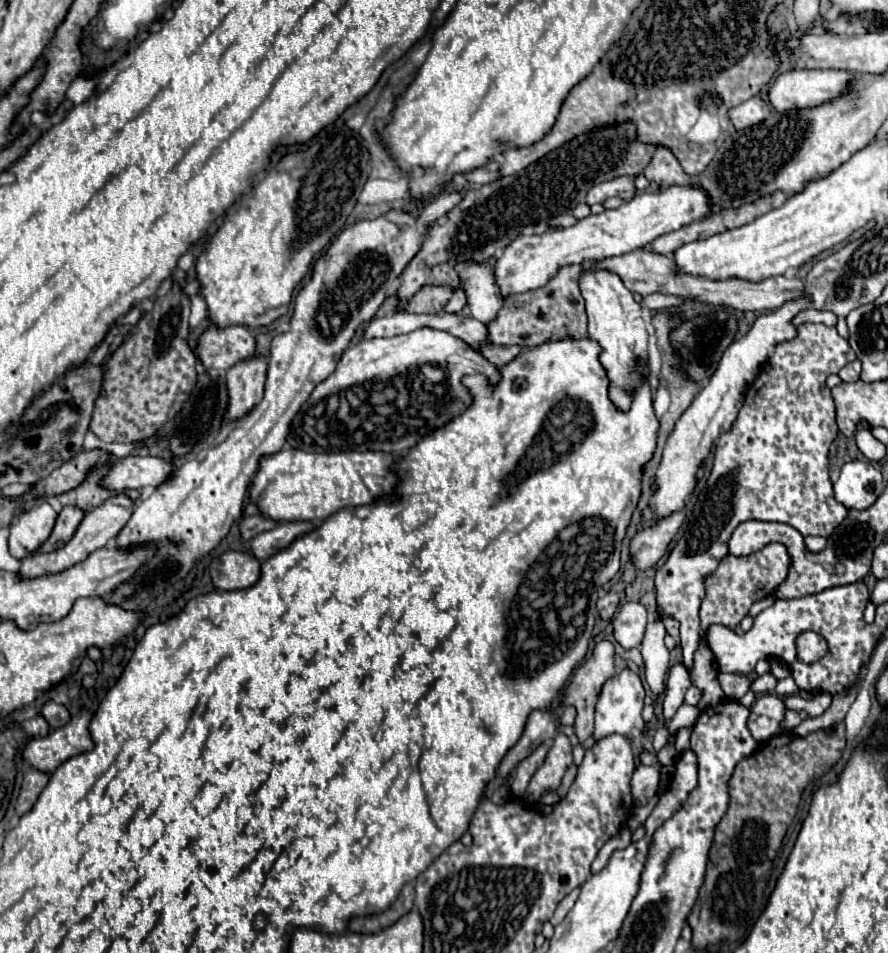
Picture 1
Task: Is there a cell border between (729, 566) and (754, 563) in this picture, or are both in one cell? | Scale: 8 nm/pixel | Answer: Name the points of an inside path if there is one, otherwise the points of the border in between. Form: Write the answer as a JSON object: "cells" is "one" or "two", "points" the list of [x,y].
{"cells":"one","points":[[742,569]]}

